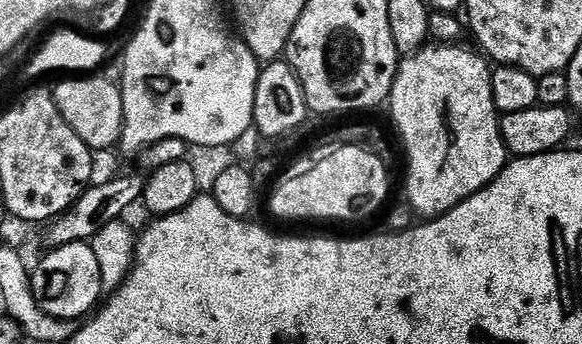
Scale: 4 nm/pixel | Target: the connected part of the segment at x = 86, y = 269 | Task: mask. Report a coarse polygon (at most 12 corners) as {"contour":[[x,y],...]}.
{"contour":[[84,241],[47,253],[31,274],[37,304],[79,320],[105,294]]}

